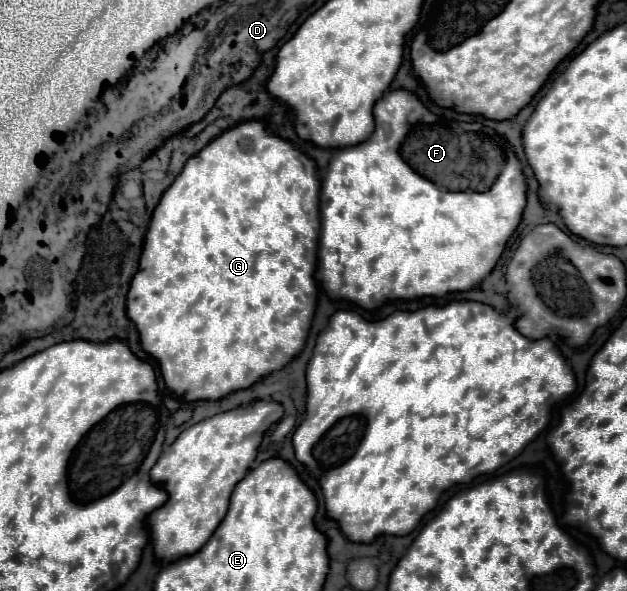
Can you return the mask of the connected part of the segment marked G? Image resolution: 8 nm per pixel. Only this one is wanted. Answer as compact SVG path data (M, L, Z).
M257 120L243 122L227 130L213 142L209 142L197 156L189 158L183 172L165 190L151 216L151 224L143 242L139 270L135 272L127 292L127 316L137 326L141 348L159 362L165 386L173 396L179 396L185 402L221 400L231 392L251 388L259 378L275 370L281 370L285 364L293 360L293 356L297 356L303 350L309 332L309 322L313 320L317 302L315 298L317 286L313 278L315 274L313 258L317 258L317 240L319 240L317 236L319 236L319 182L315 178L315 164L309 158L305 160L305 156L299 150L295 150L289 142L269 134L261 122Z

